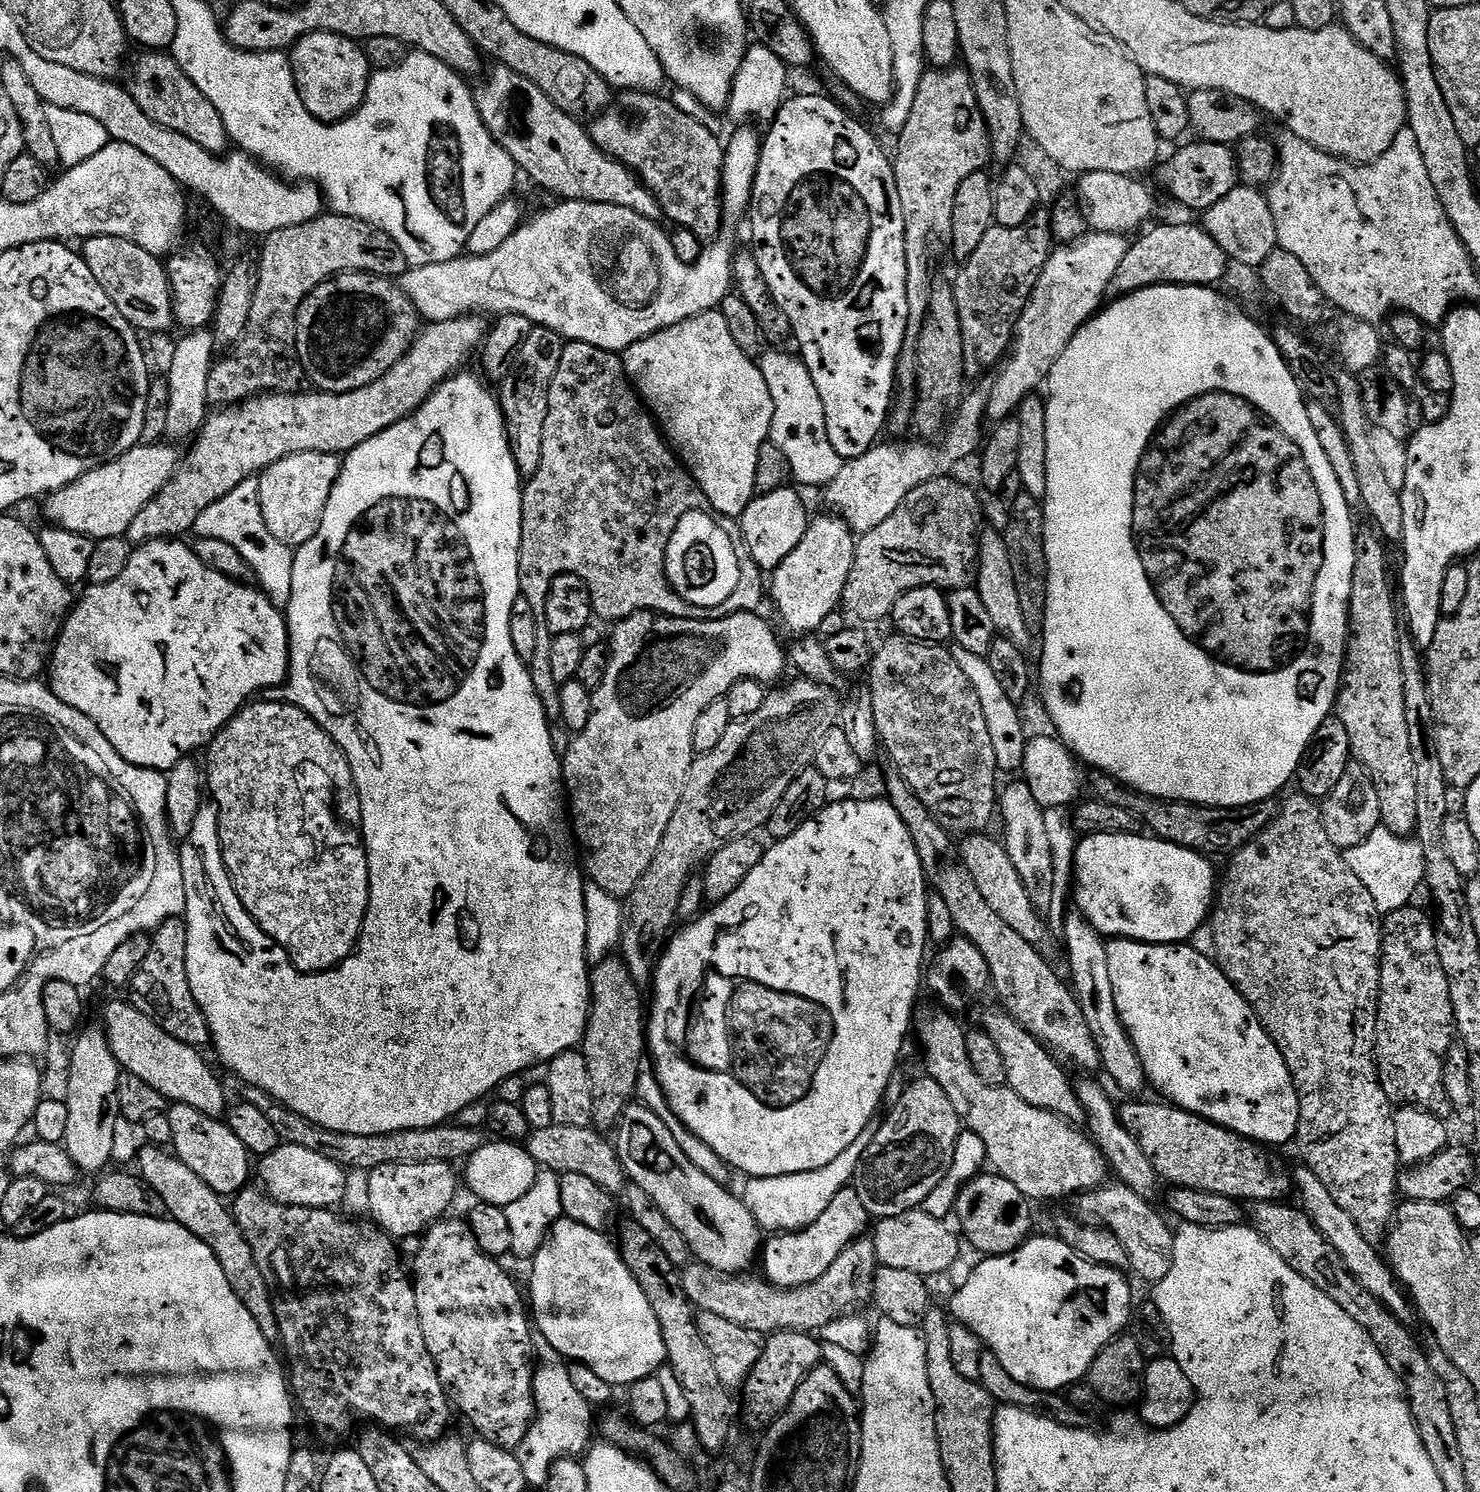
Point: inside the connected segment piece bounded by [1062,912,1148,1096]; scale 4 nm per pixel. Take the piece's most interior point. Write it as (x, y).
(1088, 960)

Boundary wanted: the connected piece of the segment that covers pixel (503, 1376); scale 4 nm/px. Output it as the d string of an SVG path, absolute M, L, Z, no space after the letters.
M436 1222L423 1233L419 1241L421 1252L416 1256L416 1276L414 1272L414 1287L416 1290L416 1305L418 1306L418 1318L422 1326L422 1334L426 1338L428 1353L436 1364L436 1373L444 1384L444 1391L448 1393L448 1399L456 1408L472 1423L475 1435L482 1440L488 1440L498 1448L516 1450L521 1447L528 1433L528 1427L532 1424L532 1417L536 1414L536 1403L534 1402L534 1386L532 1385L532 1374L534 1371L534 1328L530 1323L529 1313L526 1311L526 1300L522 1295L522 1288L515 1284L502 1269L497 1261L485 1252L480 1251L478 1242L472 1236L471 1227L464 1224L444 1224Z

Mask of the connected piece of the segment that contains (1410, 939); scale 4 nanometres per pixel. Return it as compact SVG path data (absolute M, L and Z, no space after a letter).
M1392 928L1383 933L1375 1031L1377 1076L1394 1104L1404 1102L1424 1110L1434 1109L1435 1115L1446 1120L1453 1113L1443 1088L1444 1060L1454 1044L1452 1008L1442 968L1415 968L1416 960L1427 952L1429 945L1424 945L1412 928Z

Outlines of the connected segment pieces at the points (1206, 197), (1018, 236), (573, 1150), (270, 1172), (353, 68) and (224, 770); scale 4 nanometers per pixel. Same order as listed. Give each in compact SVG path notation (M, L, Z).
M1195 143L1178 149L1165 164L1163 161L1155 169L1154 177L1182 207L1193 208L1197 214L1203 214L1238 187L1237 159L1234 154L1232 156L1231 147Z
M1033 218L1016 229L992 227L986 238L978 242L978 250L959 265L954 291L958 322L962 326L964 370L969 377L995 369L1005 359L1012 346L1016 323L1053 251L1054 237L1049 221Z
M552 1125L535 1129L526 1149L532 1160L560 1174L582 1174L591 1184L615 1197L630 1186L624 1168L617 1156L615 1145L595 1127L576 1129L570 1126Z
M281 1143L274 1151L259 1157L260 1180L268 1199L285 1208L312 1208L332 1210L344 1200L348 1184L344 1181L345 1169L331 1155L323 1156L312 1148L300 1144Z
M314 32L300 37L296 49L295 44L291 49L290 67L306 110L313 120L328 126L347 120L363 105L364 95L368 92L370 73L367 58L356 56L348 63L344 61L346 44L339 36Z
M252 702L247 705L243 710L236 713L236 719L228 725L227 728L223 728L222 731L217 732L211 745L210 753L212 752L212 761L208 764L208 780L206 776L206 788L212 791L212 796L216 799L215 807L218 809L218 823L220 826L220 846L224 854L224 867L228 869L228 874L232 878L232 885L234 890L238 894L238 898L242 902L242 906L248 911L248 915L260 925L261 933L265 937L269 936L276 944L281 944L282 947L288 951L287 959L291 961L293 965L301 973L304 974L319 974L321 972L329 971L330 966L339 966L340 963L351 956L356 941L360 939L360 930L364 926L364 915L368 913L368 853L364 851L362 843L362 836L359 831L351 832L342 821L336 817L336 792L338 793L338 786L340 785L340 763L344 761L343 755L338 754L337 749L334 747L333 741L330 739L327 732L324 731L321 725L313 722L311 719L305 718L299 711L290 710L287 703L281 702L281 704L256 704Z

